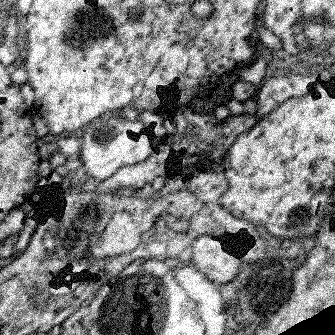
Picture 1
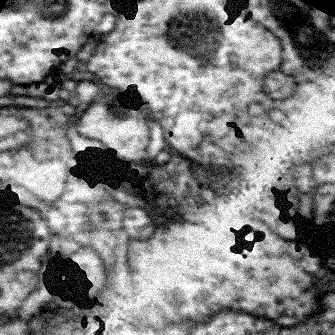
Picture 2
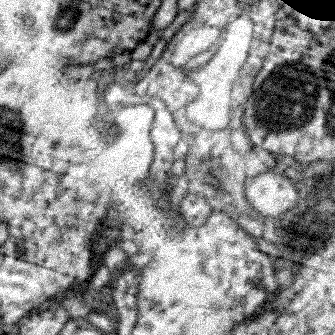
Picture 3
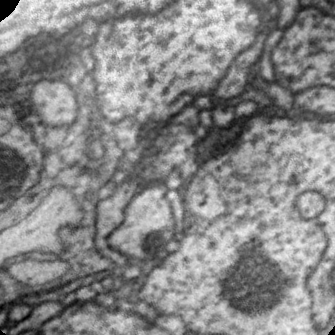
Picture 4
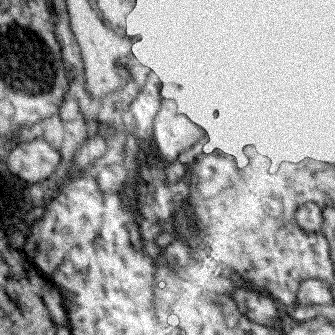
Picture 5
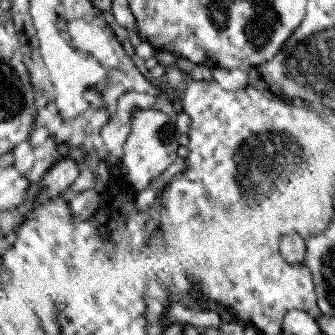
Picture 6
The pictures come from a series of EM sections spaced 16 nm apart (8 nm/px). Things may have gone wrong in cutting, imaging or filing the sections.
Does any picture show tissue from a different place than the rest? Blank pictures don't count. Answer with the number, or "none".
none

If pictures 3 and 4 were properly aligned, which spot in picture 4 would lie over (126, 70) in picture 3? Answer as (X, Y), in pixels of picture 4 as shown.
(107, 286)

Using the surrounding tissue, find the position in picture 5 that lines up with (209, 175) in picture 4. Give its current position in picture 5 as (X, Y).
(202, 196)

